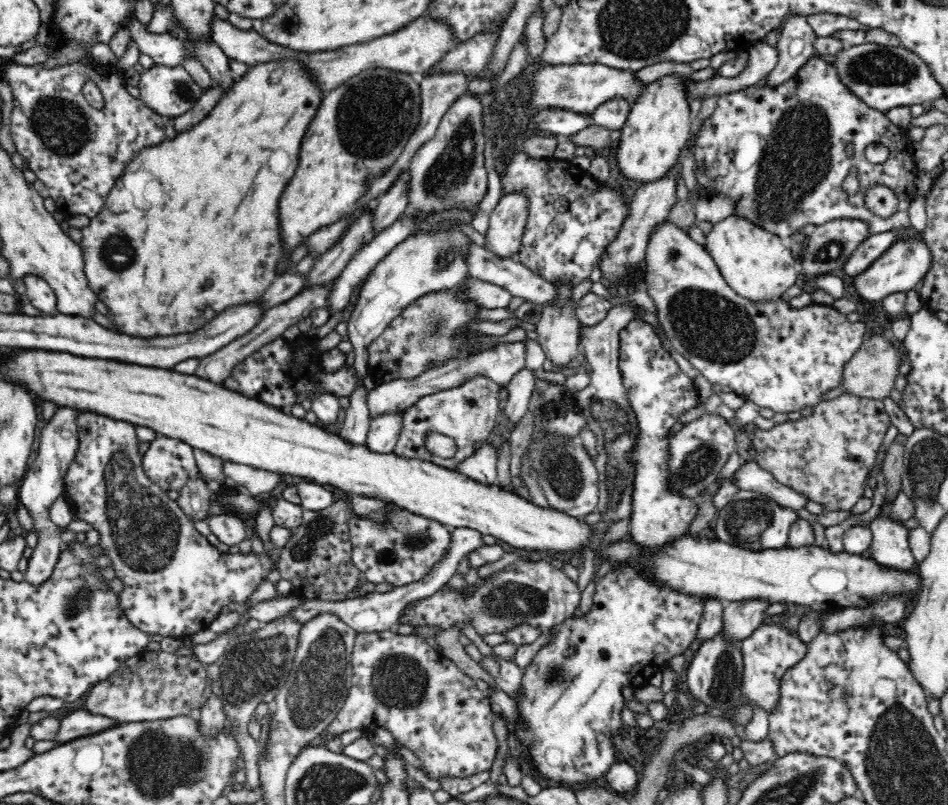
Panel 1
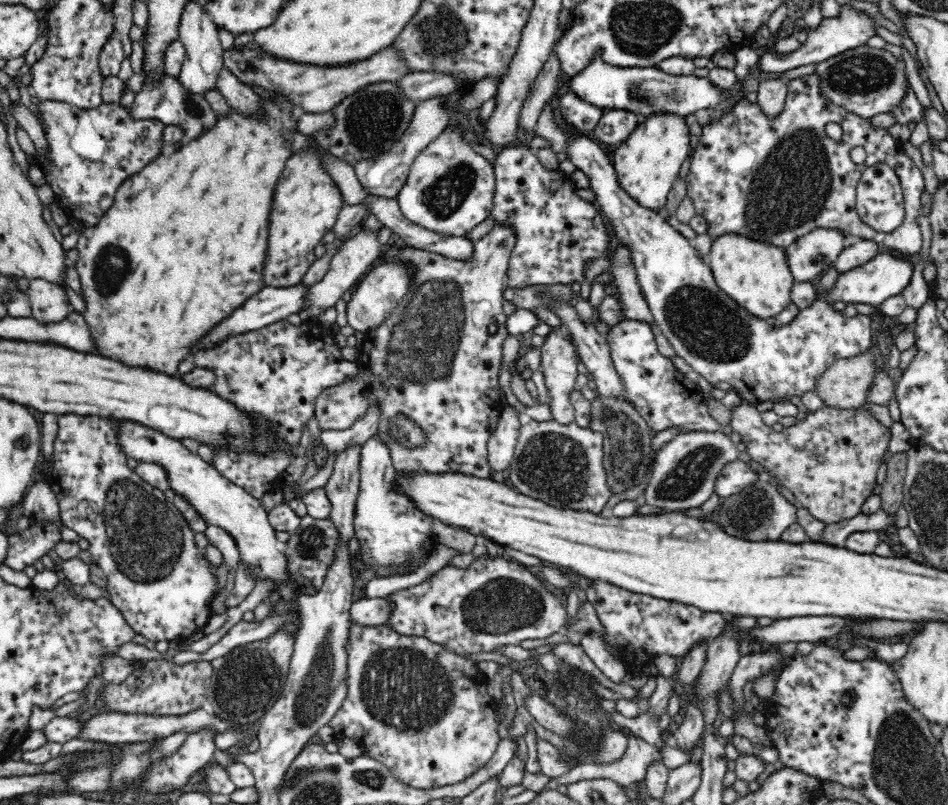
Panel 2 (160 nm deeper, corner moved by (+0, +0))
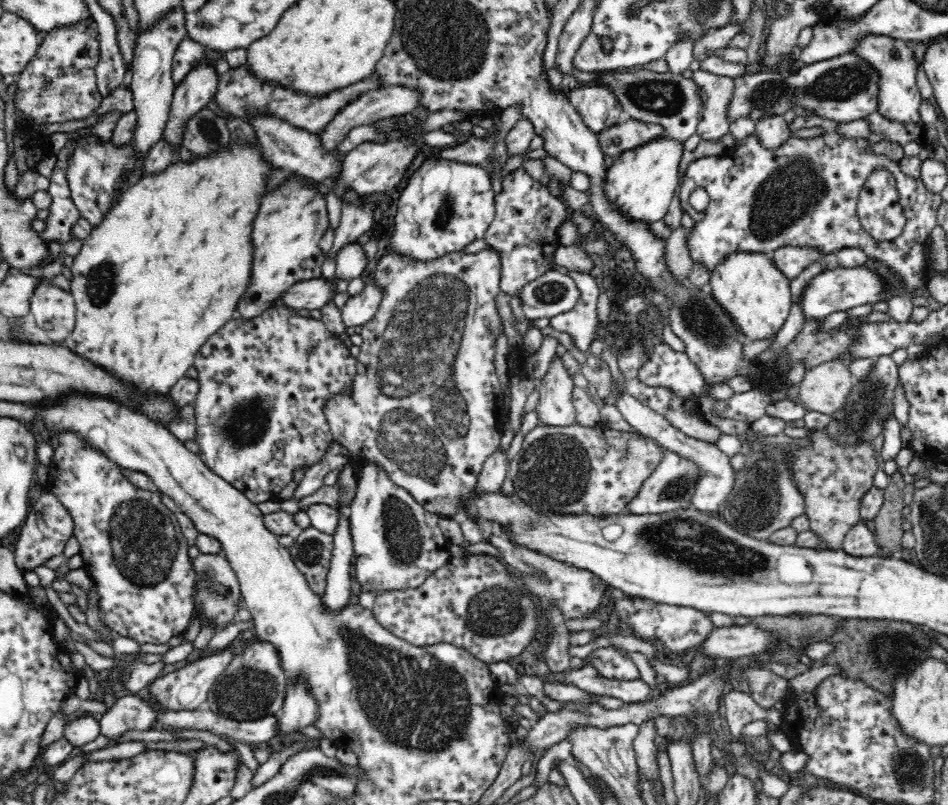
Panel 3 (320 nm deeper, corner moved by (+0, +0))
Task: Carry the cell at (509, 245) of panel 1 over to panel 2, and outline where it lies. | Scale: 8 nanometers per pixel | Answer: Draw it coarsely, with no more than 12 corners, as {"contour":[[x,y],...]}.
{"contour":[[516,242],[399,248],[411,284],[320,428],[381,413],[398,476],[488,479]]}

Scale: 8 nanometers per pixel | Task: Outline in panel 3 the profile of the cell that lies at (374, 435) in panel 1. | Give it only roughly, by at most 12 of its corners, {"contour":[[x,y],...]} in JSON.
{"contour":[[358,466],[354,578],[415,589],[451,557],[437,514]]}

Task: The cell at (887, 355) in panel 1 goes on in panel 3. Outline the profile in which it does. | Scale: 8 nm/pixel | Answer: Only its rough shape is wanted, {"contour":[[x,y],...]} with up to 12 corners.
{"contour":[[844,362],[806,370],[794,403],[832,415],[852,392]]}

